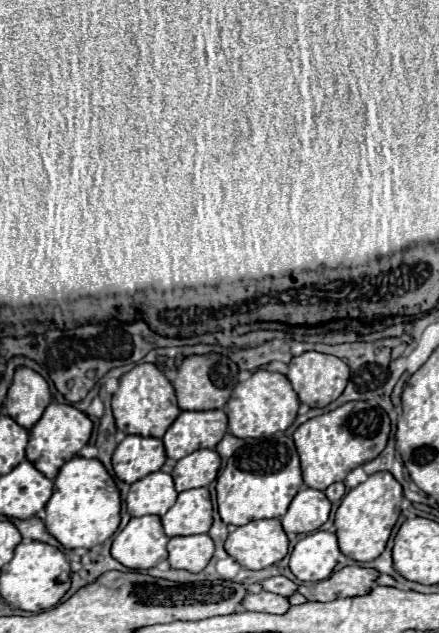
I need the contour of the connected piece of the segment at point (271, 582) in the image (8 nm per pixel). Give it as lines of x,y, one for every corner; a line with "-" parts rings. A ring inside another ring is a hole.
276,575
276,577
268,577
264,581
260,581
262,589
264,591
270,591
270,593
278,593
282,597
288,597
292,593
296,593
296,583
292,583
290,579
282,577
282,575

